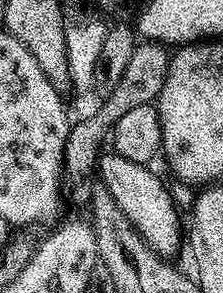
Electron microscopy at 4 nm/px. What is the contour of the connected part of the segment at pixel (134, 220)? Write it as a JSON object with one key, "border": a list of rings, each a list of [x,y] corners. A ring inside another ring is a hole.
{"border":[[[106,151],[98,158],[96,166],[97,176],[102,176],[101,184],[110,192],[112,199],[116,199],[116,207],[120,207],[120,211],[124,211],[124,215],[132,223],[132,227],[142,238],[146,240],[146,244],[155,251],[163,251],[162,249],[174,249],[178,244],[184,241],[184,225],[178,222],[178,209],[174,206],[174,201],[170,198],[168,190],[162,186],[162,181],[153,173],[150,165],[141,165],[140,163],[132,163],[132,159],[124,159],[120,154],[113,151]]]}

